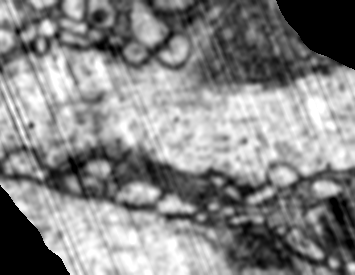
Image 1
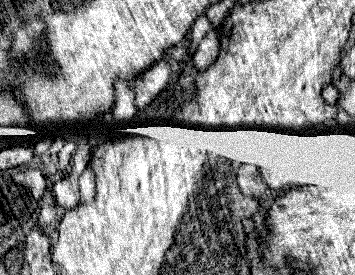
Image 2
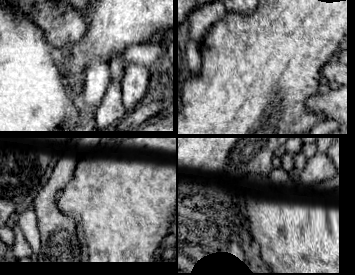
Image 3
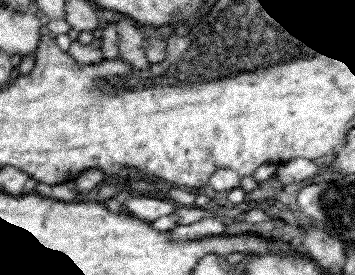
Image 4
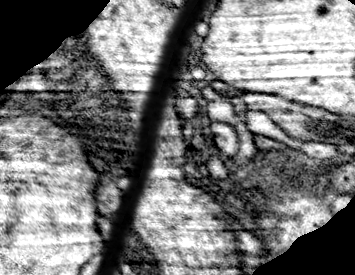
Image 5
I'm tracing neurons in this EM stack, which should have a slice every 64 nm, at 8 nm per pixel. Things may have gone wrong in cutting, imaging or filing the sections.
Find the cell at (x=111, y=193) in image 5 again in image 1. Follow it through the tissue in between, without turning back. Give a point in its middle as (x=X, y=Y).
(x=175, y=51)

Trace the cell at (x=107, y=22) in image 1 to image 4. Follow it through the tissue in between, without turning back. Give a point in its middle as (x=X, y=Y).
(x=80, y=13)

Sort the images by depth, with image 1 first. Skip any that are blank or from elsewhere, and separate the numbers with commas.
1, 2, 4, 3, 5

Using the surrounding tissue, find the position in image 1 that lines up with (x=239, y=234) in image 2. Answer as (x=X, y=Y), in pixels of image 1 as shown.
(x=217, y=22)

